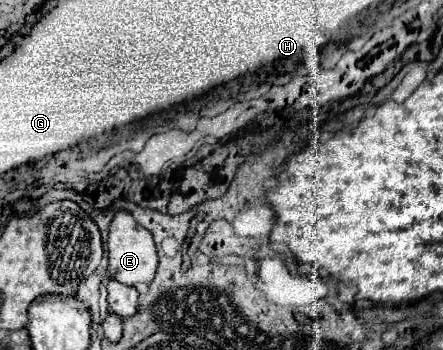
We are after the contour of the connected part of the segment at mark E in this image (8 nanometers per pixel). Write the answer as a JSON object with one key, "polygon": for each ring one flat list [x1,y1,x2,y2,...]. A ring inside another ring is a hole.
{"polygon":[[119,210,109,224,109,276,127,286,135,286,139,282,149,284,155,276,157,262,159,260,151,232,141,228,141,224,137,224,129,212]]}

